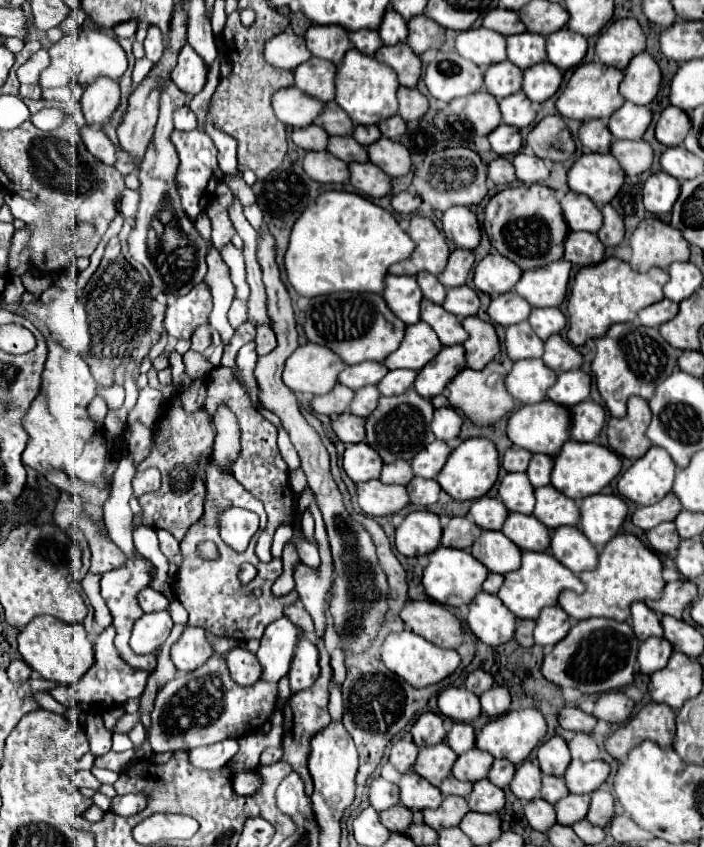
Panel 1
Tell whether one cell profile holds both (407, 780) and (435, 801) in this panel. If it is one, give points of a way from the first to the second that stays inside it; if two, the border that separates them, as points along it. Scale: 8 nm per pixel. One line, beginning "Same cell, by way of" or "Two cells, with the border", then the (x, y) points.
Same cell, by way of (417, 792)

